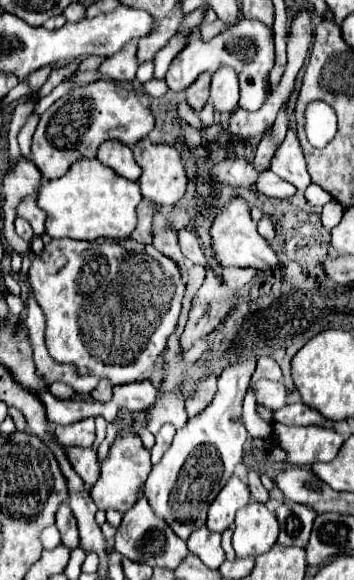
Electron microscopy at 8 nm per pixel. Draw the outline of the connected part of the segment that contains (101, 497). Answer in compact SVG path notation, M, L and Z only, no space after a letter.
M126 435L122 439L116 439L110 447L110 453L106 457L106 461L102 463L102 473L100 473L100 479L96 481L96 485L92 487L90 495L92 495L92 501L96 503L96 507L100 511L128 511L132 509L132 505L136 505L136 501L142 497L140 493L140 487L144 485L148 473L152 469L152 461L150 461L150 451L146 451L142 447L142 441L140 437L132 437L132 435Z

